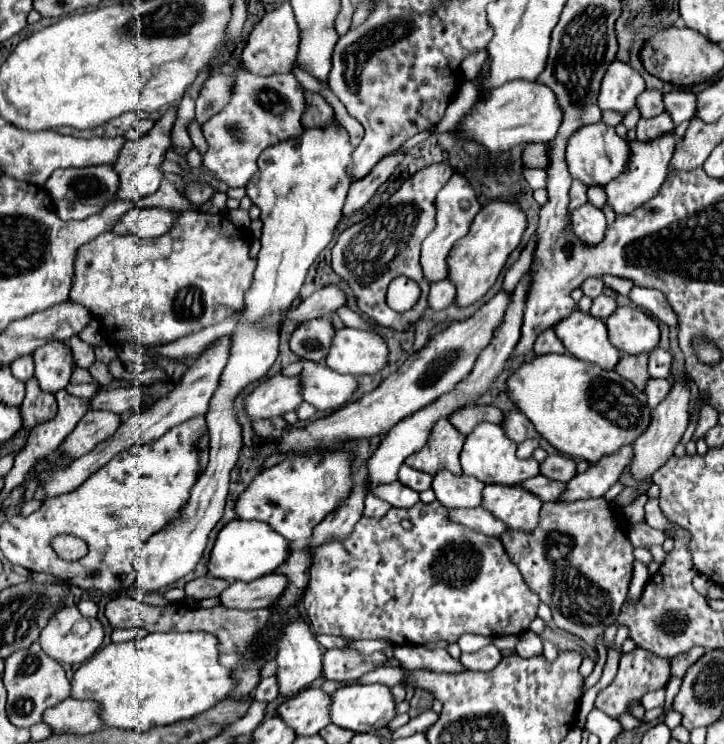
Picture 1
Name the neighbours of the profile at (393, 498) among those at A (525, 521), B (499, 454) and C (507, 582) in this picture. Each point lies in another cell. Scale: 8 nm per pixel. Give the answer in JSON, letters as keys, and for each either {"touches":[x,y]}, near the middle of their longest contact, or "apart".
{"A":"apart","B":"apart","C":{"touches":[405,508]}}

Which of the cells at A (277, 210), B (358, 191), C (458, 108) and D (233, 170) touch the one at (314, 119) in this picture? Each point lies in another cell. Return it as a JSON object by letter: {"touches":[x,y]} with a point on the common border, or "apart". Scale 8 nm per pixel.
{"A":{"touches":[320,127]},"B":"apart","C":"apart","D":{"touches":[305,110]}}

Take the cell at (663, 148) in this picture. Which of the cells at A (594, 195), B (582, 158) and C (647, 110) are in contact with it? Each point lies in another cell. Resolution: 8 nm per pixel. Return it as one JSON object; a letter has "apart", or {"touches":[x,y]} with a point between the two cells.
{"A":{"touches":[605,192]},"B":{"touches":[624,166]},"C":"apart"}

